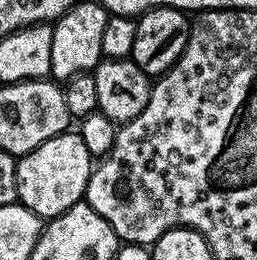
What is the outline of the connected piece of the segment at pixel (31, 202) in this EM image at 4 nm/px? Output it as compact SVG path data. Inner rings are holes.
M68 131L41 143L33 151L18 158L17 171L18 204L33 211L40 219L50 219L69 211L79 201L84 200L87 184L91 178L93 158L85 147L78 132Z

